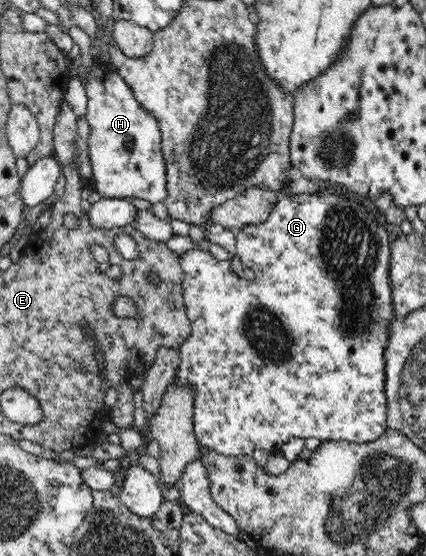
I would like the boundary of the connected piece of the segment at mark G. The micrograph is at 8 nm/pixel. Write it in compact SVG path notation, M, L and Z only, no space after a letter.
M326 187L320 193L312 195L294 195L294 197L281 196L274 204L268 220L262 224L251 224L237 231L237 253L242 263L254 270L255 277L252 281L241 278L230 266L228 261L216 259L209 251L204 251L196 246L194 250L182 253L180 263L184 270L184 281L182 283L182 294L184 297L187 316L191 323L191 334L188 339L178 347L180 365L176 369L176 375L172 386L180 388L192 388L194 390L194 432L198 444L200 444L200 455L192 459L185 467L181 478L177 481L180 486L182 498L180 504L186 511L201 515L210 525L241 539L244 531L238 527L233 515L222 509L211 497L210 480L207 478L208 470L203 465L201 457L209 451L218 452L224 456L242 457L252 455L255 449L264 449L269 452L280 450L289 439L316 437L321 442L340 441L356 443L368 443L378 439L387 431L387 403L384 392L384 347L388 343L386 329L390 321L396 317L392 310L392 293L388 279L388 267L391 257L391 236L378 226L370 211L359 201L338 197Z

